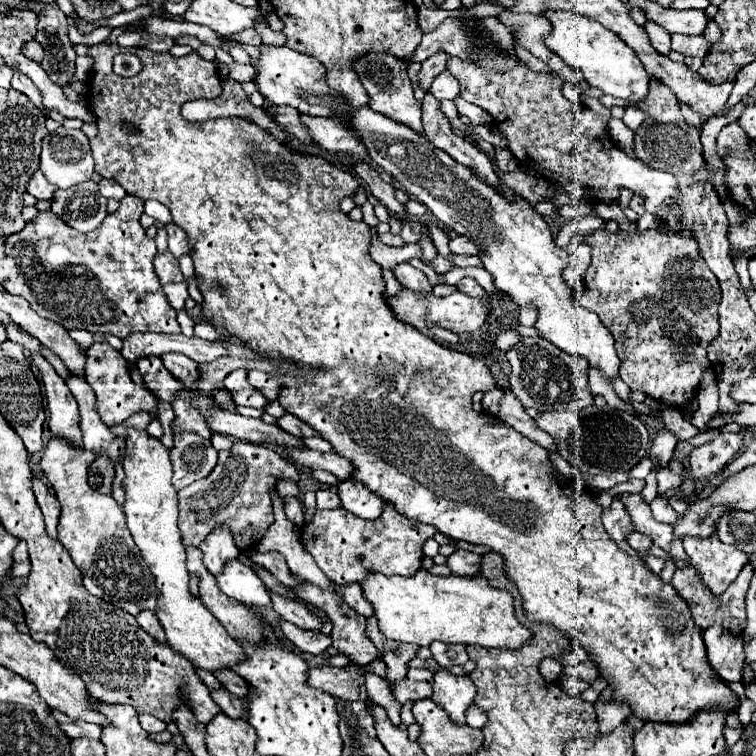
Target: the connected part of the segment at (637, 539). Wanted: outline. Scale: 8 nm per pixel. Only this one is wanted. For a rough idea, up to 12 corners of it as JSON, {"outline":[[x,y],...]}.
{"outline":[[634,531],[628,535],[632,549],[640,557],[650,555],[652,539],[644,533]]}

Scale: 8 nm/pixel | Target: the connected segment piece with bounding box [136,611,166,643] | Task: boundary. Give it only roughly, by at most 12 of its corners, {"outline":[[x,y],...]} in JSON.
{"outline":[[152,611],[136,617],[138,625],[158,643],[166,643],[164,629]]}

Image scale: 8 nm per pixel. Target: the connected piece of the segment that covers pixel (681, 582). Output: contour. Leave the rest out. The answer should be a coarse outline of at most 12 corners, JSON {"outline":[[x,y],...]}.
{"outline":[[744,565],[724,595],[712,595],[694,567],[676,569],[672,585],[696,625],[746,627],[744,595],[754,575]]}

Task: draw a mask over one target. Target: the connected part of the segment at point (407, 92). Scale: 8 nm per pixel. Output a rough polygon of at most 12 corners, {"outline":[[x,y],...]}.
{"outline":[[388,53],[354,63],[370,107],[424,135],[406,63]]}

